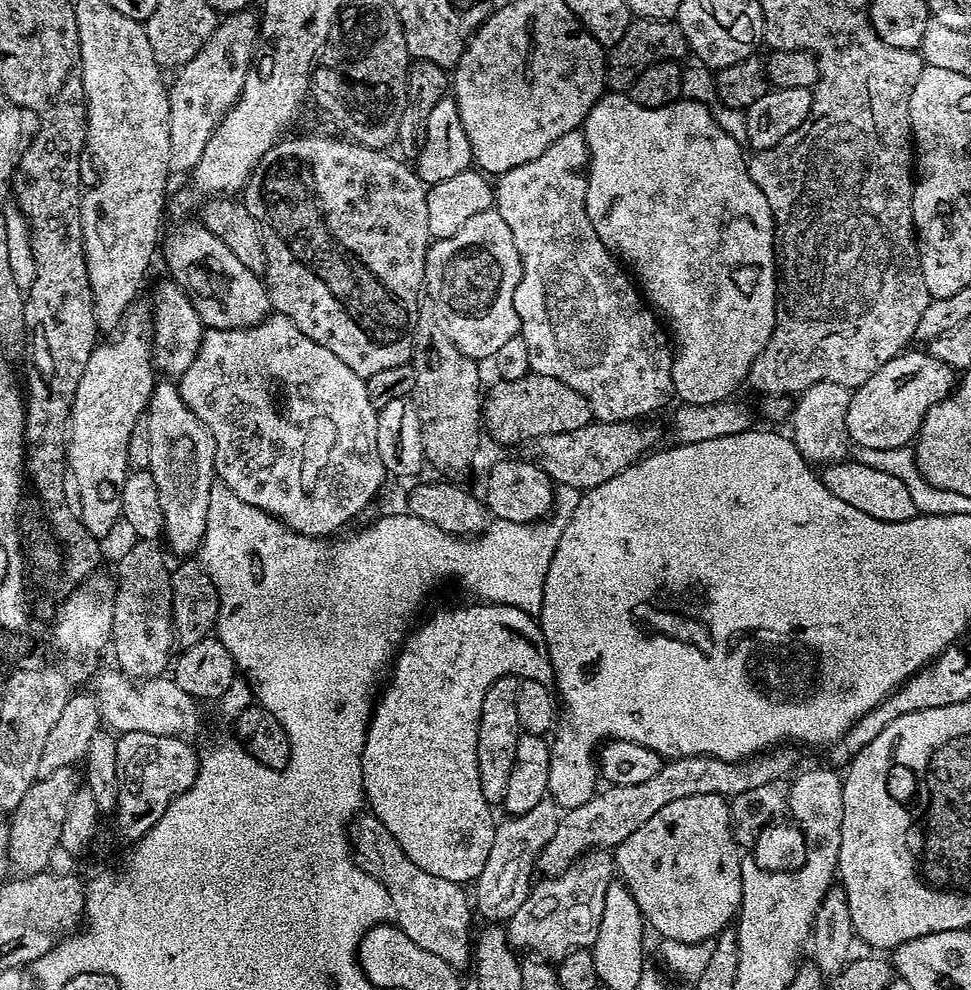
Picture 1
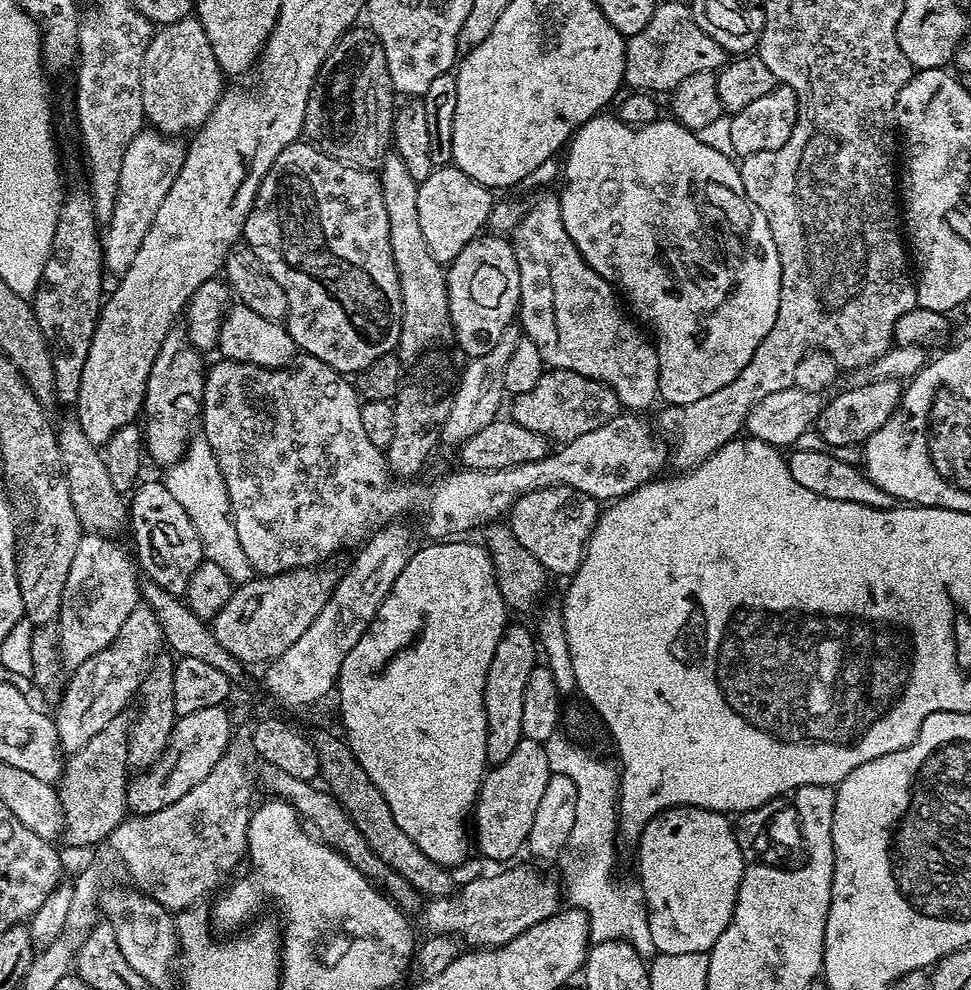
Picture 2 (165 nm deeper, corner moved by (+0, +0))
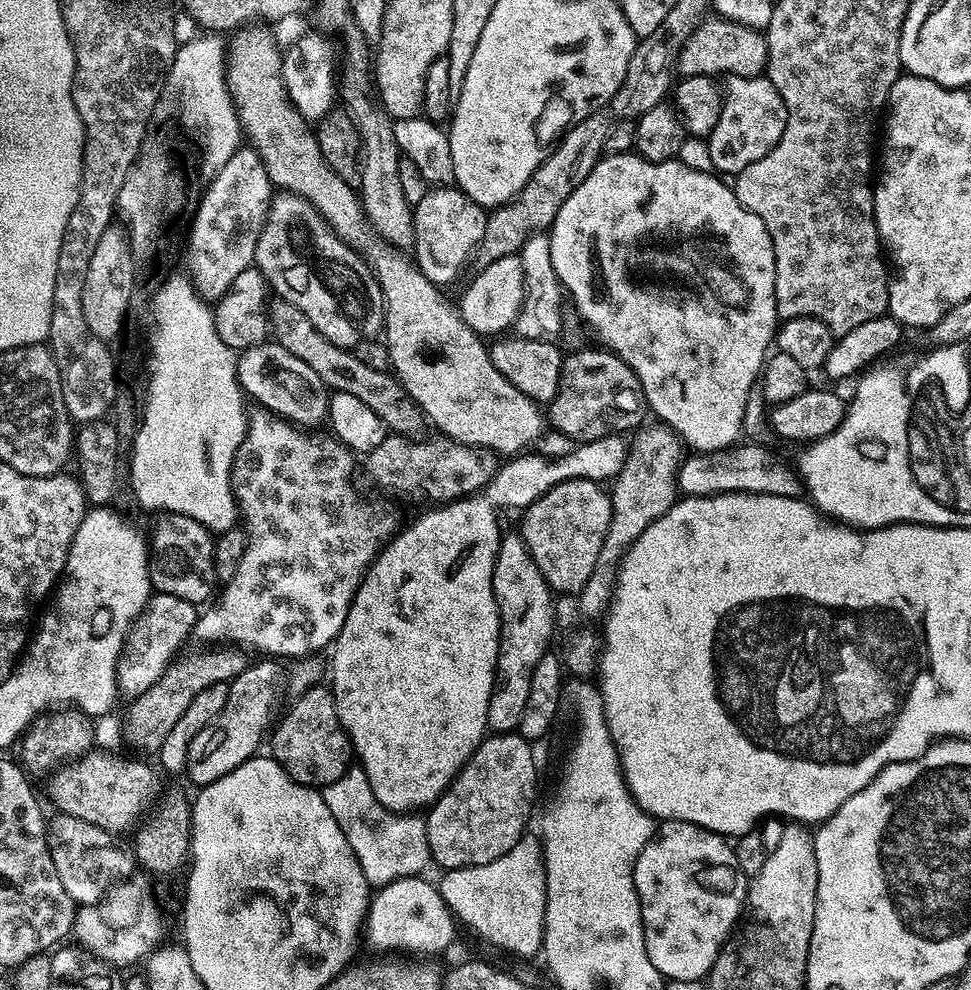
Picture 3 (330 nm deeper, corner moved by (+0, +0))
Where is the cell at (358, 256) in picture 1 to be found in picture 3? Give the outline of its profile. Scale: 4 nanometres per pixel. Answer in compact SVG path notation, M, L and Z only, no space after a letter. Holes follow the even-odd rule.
M280 190L268 203L268 213L258 238L255 267L260 269L267 287L279 299L290 302L314 322L318 334L322 334L334 346L355 349L363 340L370 340L381 335L384 327L384 295L380 283L376 281L367 260L349 245L342 241L327 223L323 213L306 198L294 192Z

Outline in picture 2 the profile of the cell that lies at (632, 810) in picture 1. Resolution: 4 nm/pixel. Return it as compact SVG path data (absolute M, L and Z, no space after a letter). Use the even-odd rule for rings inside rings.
M508 866L505 872L496 872L493 876L480 876L477 880L472 880L469 884L464 884L461 886L459 885L458 891L450 896L446 896L443 898L432 898L427 901L424 913L420 916L420 924L422 927L425 928L425 933L428 934L451 934L453 937L459 938L461 936L462 939L465 940L465 945L468 946L495 946L497 944L505 944L506 942L510 942L515 936L518 934L522 934L528 929L530 926L534 926L538 922L542 922L543 920L548 920L556 911L561 907L560 904L560 896L562 900L562 888L560 888L556 884L543 884L540 881L540 876L538 873L535 872L532 868L512 868L516 866Z

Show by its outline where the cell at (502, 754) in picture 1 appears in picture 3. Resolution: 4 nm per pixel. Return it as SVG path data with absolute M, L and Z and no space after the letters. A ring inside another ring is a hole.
M518 534L501 535L500 549L494 562L492 575L494 598L500 611L500 645L496 655L496 680L492 684L492 693L488 703L488 726L493 733L516 732L522 722L522 714L526 711L526 698L530 694L530 677L534 674L534 666L550 651L548 644L552 640L552 631L558 628L554 611L554 593L548 587L546 578L542 578L542 570L534 562L530 550L524 545L524 539Z

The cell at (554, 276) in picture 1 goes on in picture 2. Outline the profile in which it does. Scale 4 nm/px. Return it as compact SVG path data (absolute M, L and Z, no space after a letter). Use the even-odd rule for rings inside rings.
M559 195L540 196L529 208L527 205L515 232L511 233L510 243L520 275L518 324L527 340L538 346L545 365L549 369L574 370L604 384L616 395L621 409L640 410L636 408L648 408L657 403L660 375L655 343L645 333L645 337L640 333L641 325L622 307L616 289L584 261L578 246L574 246L570 234L566 234L566 226L562 226Z

